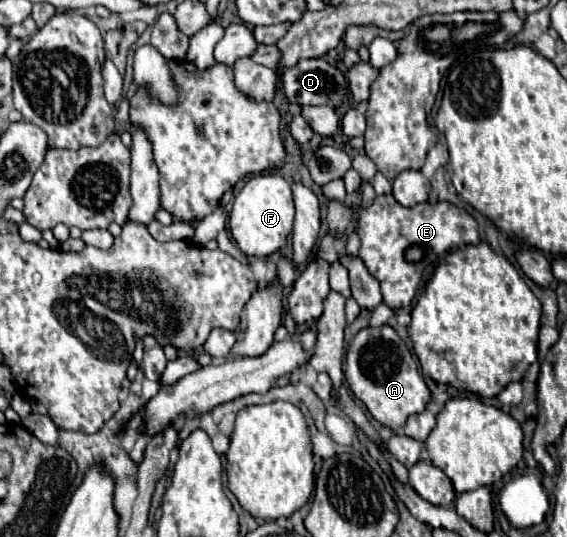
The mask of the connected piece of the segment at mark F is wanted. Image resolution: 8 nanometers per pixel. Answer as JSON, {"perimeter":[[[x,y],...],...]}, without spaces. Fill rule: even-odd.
{"perimeter":[[[254,174],[234,198],[230,232],[246,256],[270,256],[288,244],[294,224],[294,202],[290,184],[280,174]]]}

